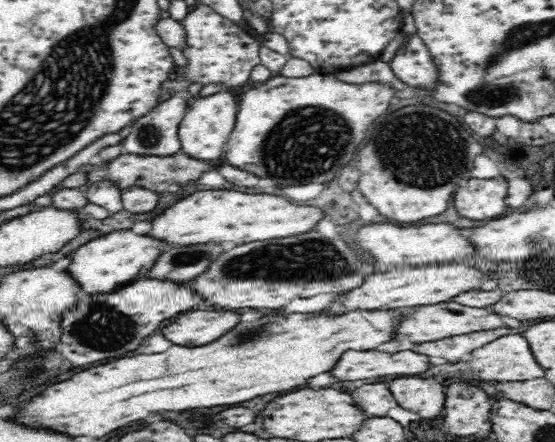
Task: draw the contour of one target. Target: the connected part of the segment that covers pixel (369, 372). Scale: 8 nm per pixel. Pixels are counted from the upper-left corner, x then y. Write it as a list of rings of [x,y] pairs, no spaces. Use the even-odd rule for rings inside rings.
[[[345,351],[341,355],[341,361],[337,361],[337,367],[331,369],[329,375],[333,375],[339,381],[357,381],[357,379],[371,379],[371,377],[385,377],[385,375],[417,375],[429,369],[429,357],[413,353],[413,351],[399,351],[399,353],[383,353],[383,351]]]

